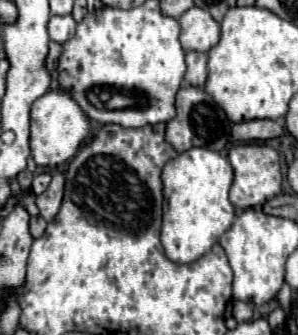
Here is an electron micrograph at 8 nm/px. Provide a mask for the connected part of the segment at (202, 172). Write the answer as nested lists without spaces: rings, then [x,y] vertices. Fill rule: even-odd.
[[[193,147],[167,161],[161,173],[163,181],[163,229],[161,243],[165,255],[175,263],[189,263],[205,255],[229,229],[235,209],[229,201],[233,167],[229,161],[207,147]]]

